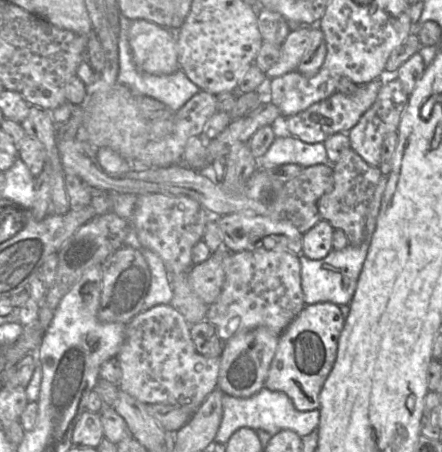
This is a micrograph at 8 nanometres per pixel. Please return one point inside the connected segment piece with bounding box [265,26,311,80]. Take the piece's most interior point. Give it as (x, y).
(292, 49)

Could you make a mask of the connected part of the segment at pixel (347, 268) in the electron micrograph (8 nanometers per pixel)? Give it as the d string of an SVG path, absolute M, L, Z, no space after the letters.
M382 175L369 204L369 210L366 216L366 235L360 245L348 245L341 250L332 249L326 257L319 260L309 259L303 254L299 255L301 265L301 287L305 304L310 305L319 302L331 302L337 306L349 305L355 293L358 278L376 229L377 217L387 182L388 176Z

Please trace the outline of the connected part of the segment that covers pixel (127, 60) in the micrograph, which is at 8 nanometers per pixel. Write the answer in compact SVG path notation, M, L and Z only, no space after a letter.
M120 13L120 32L118 38L119 72L117 82L128 86L136 94L146 95L167 105L176 112L189 99L196 95L200 88L194 84L180 68L169 75L154 75L140 70L133 62L132 51L129 43L128 32L131 20Z

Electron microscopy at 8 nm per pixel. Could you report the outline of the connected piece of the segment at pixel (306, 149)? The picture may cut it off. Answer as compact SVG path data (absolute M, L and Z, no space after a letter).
M276 136L266 153L256 159L257 168L270 169L295 163L303 168L331 164L323 143L306 143L295 136Z

